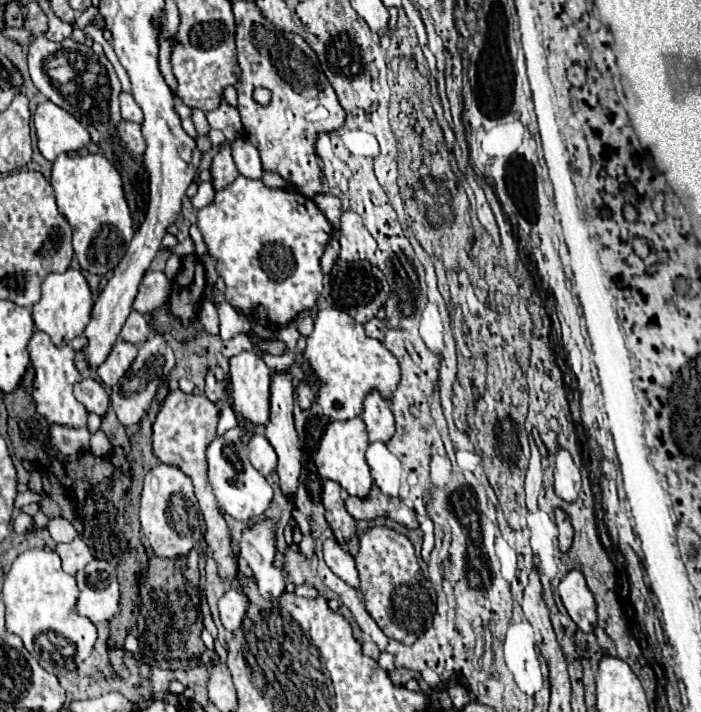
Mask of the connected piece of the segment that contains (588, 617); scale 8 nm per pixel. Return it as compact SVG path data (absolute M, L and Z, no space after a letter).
M570 571L558 585L558 593L562 597L562 603L572 617L572 621L578 625L580 631L592 633L596 627L596 603L586 587L584 575L580 571Z

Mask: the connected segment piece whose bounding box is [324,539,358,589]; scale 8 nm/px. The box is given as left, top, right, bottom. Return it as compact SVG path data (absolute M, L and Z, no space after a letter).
M326 539L324 541L324 561L326 565L348 585L358 589L358 569L354 557L338 545L336 539Z

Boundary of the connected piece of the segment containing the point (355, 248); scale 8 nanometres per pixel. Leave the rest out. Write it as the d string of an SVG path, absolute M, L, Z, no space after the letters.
M354 211L342 213L342 237L340 237L340 259L344 261L368 260L376 266L376 241L362 223L362 217Z

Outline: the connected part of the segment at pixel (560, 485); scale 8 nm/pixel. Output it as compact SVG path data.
M556 451L556 469L554 469L554 489L556 495L568 503L574 503L580 493L580 471L574 465L568 451Z

